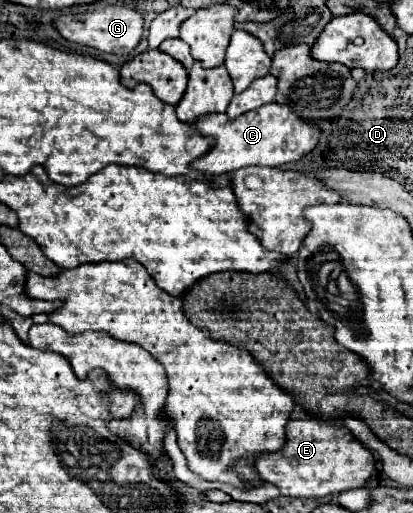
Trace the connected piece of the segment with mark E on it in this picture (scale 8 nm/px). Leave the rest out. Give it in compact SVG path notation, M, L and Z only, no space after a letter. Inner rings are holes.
M290 421L286 425L286 443L276 453L256 455L254 467L246 459L238 459L236 475L246 489L260 487L262 481L276 485L288 497L326 497L348 489L362 487L374 473L374 455L344 425L320 421ZM260 477L262 481L260 481Z

